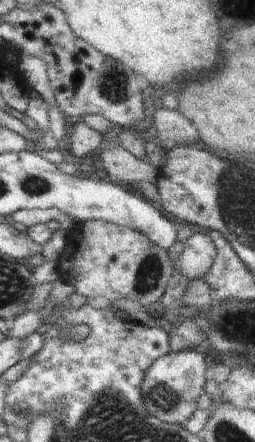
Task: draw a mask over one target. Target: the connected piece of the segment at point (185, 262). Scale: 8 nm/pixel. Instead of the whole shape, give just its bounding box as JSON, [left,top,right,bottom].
[178,232,216,282]

